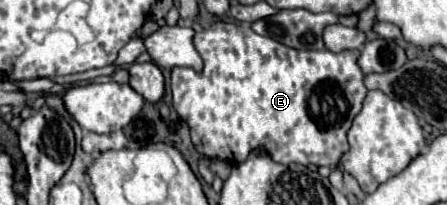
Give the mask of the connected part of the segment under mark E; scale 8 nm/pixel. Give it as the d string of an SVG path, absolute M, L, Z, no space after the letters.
M215 22L211 28L207 28L203 32L197 32L193 42L195 42L197 52L201 54L201 58L205 62L205 68L203 68L201 74L197 74L191 68L173 68L171 90L173 90L173 108L189 124L191 140L193 140L199 154L203 154L207 158L221 158L229 164L239 164L249 156L249 152L253 148L263 148L279 164L293 164L295 162L295 164L317 164L317 166L331 166L331 168L335 168L339 164L343 152L347 152L347 148L349 148L345 134L351 128L353 118L359 114L363 98L367 94L367 88L363 86L363 72L357 66L357 58L359 58L357 50L343 50L343 52L337 52L337 54L331 52L331 50L293 50L289 46L283 46L283 44L275 42L273 38L255 34L247 22L241 22L241 24L237 24L237 22Z

